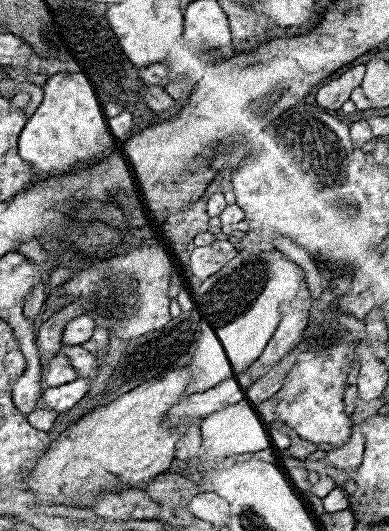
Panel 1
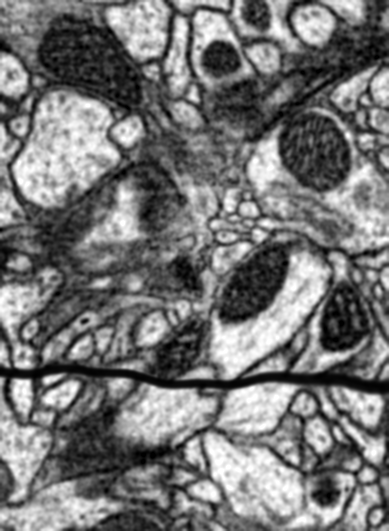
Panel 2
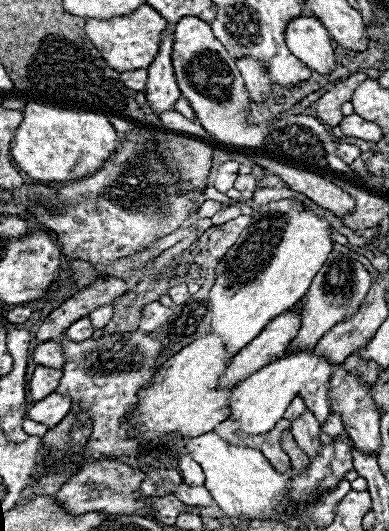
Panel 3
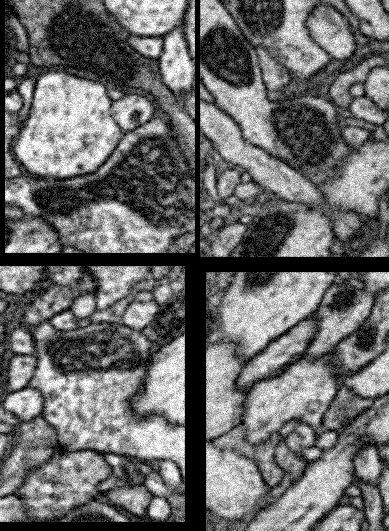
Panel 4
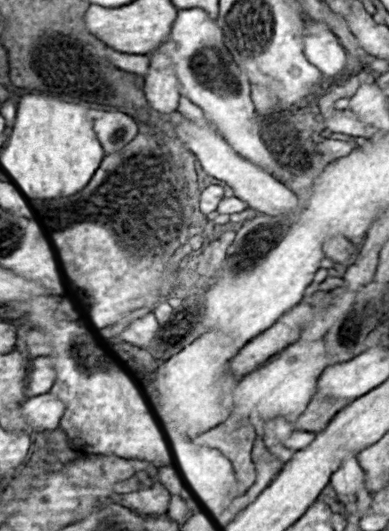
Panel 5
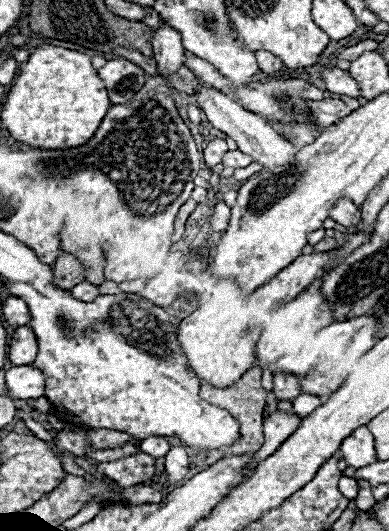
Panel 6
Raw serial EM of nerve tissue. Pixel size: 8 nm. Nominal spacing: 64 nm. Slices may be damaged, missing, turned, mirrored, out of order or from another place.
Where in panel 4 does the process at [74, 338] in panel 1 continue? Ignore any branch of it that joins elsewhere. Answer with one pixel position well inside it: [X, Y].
[66, 321]

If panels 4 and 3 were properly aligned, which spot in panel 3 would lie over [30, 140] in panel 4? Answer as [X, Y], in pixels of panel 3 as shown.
[27, 143]

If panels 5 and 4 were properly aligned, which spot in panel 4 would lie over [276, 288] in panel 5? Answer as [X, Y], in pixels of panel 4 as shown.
[298, 288]

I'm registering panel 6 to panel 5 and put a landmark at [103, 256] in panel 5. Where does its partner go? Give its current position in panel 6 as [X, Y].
[106, 206]

